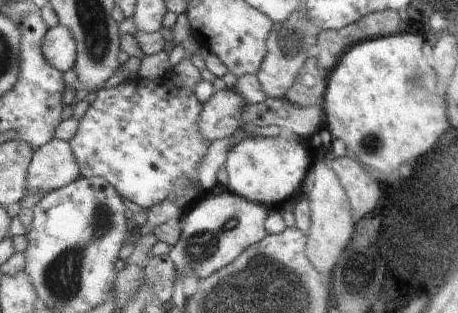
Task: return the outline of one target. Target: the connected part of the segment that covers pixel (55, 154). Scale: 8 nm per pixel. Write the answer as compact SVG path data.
M51 140L39 148L28 169L28 195L45 195L82 177L81 167L67 140Z

